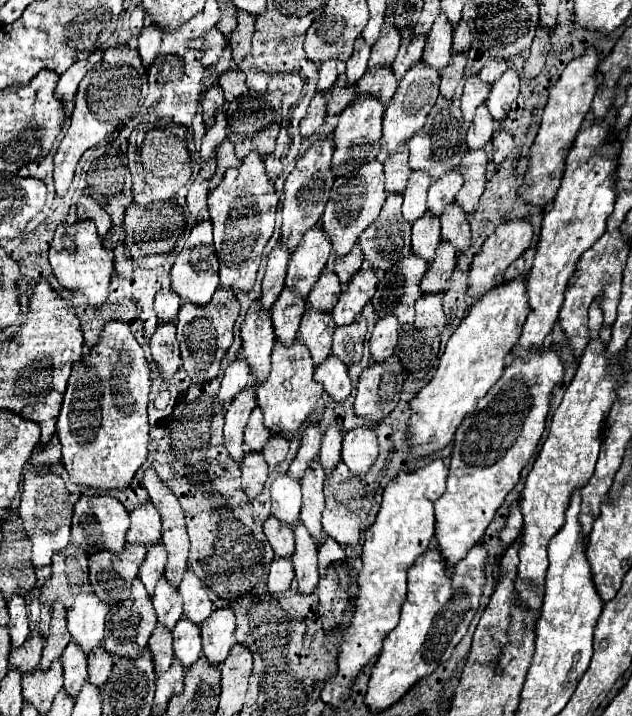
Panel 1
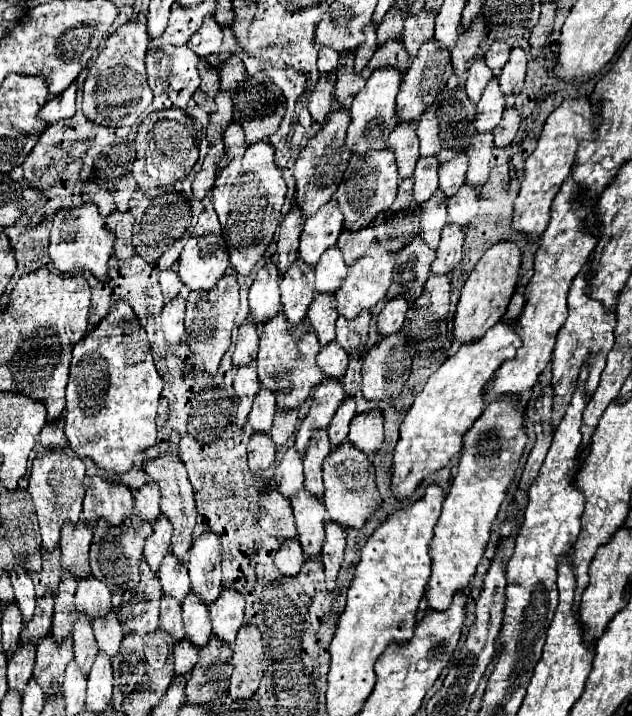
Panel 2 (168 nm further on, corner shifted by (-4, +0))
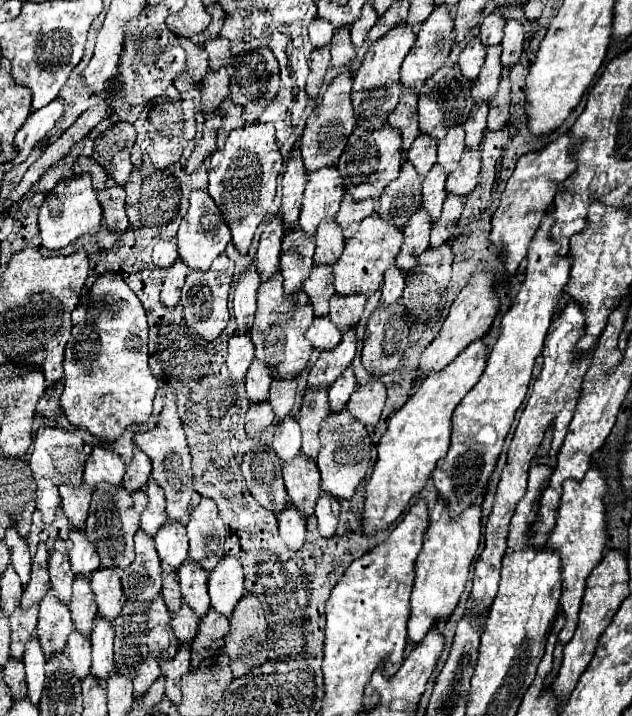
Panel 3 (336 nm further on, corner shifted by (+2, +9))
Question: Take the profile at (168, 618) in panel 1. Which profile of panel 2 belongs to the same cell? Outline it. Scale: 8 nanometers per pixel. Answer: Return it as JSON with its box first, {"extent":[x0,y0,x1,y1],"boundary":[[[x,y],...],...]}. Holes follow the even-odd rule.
{"extent":[158,553,190,601],"boundary":[[[172,553],[164,557],[164,563],[160,563],[158,577],[162,581],[162,591],[166,595],[172,595],[174,599],[182,601],[190,593],[190,579],[188,579],[188,567],[186,563],[180,563]]]}

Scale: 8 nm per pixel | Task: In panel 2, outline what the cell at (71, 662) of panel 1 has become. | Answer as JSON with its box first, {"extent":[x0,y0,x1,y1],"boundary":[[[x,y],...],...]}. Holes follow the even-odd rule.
{"extent":[72,615,98,673],"boundary":[[[78,615],[72,637],[74,637],[74,659],[80,665],[80,669],[88,673],[98,655],[96,639],[92,633],[92,619],[84,619],[84,615]]]}

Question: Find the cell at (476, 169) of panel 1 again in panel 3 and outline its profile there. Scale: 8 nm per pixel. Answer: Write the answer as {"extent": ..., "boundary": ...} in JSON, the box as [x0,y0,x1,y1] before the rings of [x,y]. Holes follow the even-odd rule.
{"extent":[464,102,488,150],"boundary":[[[480,102],[472,108],[464,130],[466,130],[466,148],[468,150],[478,150],[480,148],[480,140],[484,136],[486,130],[486,118],[488,118],[488,104]]]}

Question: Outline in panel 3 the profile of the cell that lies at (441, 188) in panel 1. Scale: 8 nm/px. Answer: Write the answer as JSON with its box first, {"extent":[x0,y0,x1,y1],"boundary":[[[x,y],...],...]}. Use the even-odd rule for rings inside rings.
{"extent":[438,126,466,174],"boundary":[[[462,126],[450,128],[446,138],[442,142],[438,142],[438,164],[442,166],[442,170],[446,174],[456,170],[464,150],[466,150],[466,146],[464,146],[464,130],[462,130]]]}

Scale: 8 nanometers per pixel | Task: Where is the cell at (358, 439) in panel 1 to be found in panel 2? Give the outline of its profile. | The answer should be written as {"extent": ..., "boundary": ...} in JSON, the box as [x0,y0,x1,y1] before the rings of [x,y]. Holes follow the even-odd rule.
{"extent":[348,407,384,455],"boundary":[[[372,407],[358,415],[354,415],[350,423],[350,435],[348,439],[358,447],[360,451],[372,455],[376,453],[384,443],[384,423],[382,423],[382,409]]]}

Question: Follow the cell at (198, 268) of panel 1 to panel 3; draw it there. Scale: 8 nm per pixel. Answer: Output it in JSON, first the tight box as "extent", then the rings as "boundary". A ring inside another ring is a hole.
{"extent":[176,190,230,270],"boundary":[[[206,190],[192,192],[190,208],[188,208],[188,214],[180,222],[176,240],[178,240],[180,260],[192,270],[208,270],[212,260],[218,258],[226,250],[226,244],[230,242],[230,230],[226,222],[222,222],[222,214]]]}

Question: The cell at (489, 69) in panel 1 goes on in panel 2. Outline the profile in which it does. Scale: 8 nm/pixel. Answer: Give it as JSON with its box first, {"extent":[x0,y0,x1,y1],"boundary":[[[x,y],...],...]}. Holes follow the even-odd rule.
{"extent":[484,41,510,73],"boundary":[[[494,41],[490,47],[492,47],[492,49],[484,55],[484,61],[486,61],[486,65],[488,65],[494,73],[498,73],[498,71],[504,67],[504,63],[508,61],[510,47],[508,47],[504,41]]]}

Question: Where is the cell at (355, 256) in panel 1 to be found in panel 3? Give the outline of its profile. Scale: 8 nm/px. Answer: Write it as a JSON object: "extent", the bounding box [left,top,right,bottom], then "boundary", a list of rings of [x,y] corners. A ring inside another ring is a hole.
{"extent":[336,194,376,238],"boundary":[[[344,194],[342,202],[340,202],[340,210],[336,214],[336,224],[342,228],[344,238],[352,238],[358,232],[358,226],[362,222],[362,218],[370,216],[376,210],[374,200],[366,200],[360,204],[354,204],[350,194]]]}

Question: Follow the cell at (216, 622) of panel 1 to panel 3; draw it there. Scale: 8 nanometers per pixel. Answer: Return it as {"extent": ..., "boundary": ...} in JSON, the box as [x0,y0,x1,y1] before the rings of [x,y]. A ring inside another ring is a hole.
{"extent":[208,558,244,618],"boundary":[[[224,558],[212,570],[208,578],[208,594],[212,600],[212,608],[226,618],[232,614],[234,606],[244,596],[244,574],[242,566],[236,558]]]}

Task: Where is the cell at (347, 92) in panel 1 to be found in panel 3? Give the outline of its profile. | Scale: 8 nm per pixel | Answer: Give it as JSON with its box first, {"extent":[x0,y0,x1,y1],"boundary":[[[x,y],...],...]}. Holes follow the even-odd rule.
{"extent":[330,26,356,70],"boundary":[[[344,26],[344,28],[338,28],[332,42],[330,42],[330,52],[332,52],[332,66],[336,70],[344,70],[348,68],[356,58],[356,50],[350,42],[350,26]]]}

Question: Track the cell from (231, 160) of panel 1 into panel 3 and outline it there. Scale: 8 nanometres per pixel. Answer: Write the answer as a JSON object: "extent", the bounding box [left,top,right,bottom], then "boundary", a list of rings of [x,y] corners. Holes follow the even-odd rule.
{"extent":[220,98,244,134],"boundary":[[[226,98],[226,100],[222,102],[222,106],[220,106],[220,110],[224,110],[224,112],[222,112],[222,128],[224,128],[226,134],[230,134],[232,130],[244,126],[244,120],[242,120],[242,116],[240,116],[240,110],[234,108],[234,106],[236,106],[236,104],[234,104],[230,98]]]}

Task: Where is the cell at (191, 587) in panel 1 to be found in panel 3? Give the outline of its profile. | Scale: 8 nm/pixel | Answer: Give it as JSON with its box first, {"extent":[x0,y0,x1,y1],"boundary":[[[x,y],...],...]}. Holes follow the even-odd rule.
{"extent":[186,498,224,572],"boundary":[[[204,498],[192,508],[186,530],[190,538],[190,560],[200,564],[206,572],[212,572],[218,558],[222,560],[224,556],[224,522],[214,500]]]}

